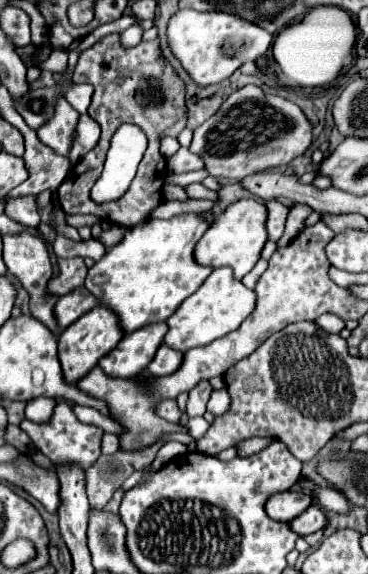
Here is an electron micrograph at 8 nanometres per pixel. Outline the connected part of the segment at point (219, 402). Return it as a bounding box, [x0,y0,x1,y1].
[207,389,231,417]

